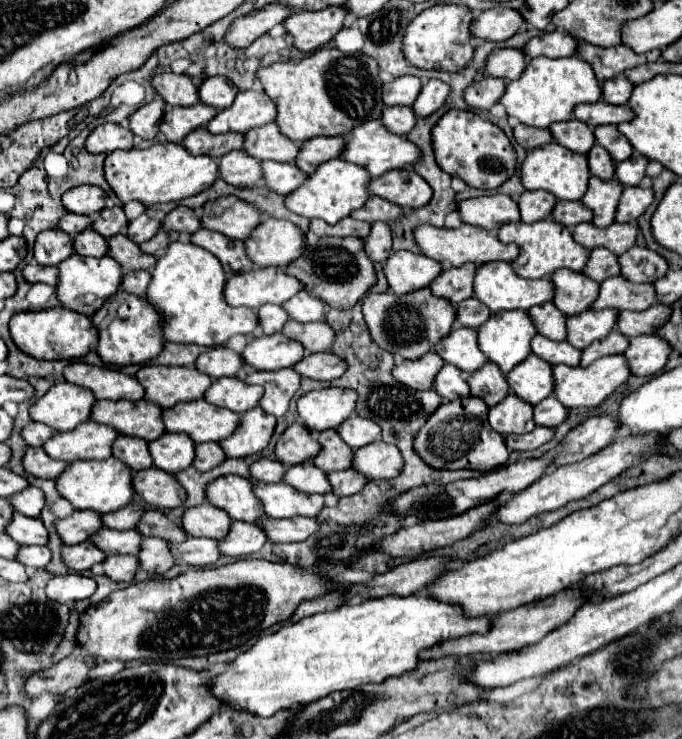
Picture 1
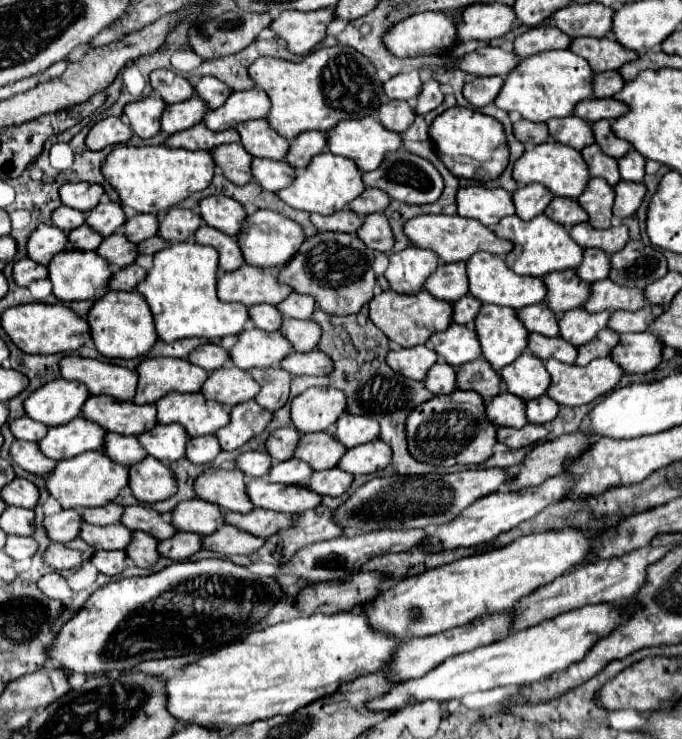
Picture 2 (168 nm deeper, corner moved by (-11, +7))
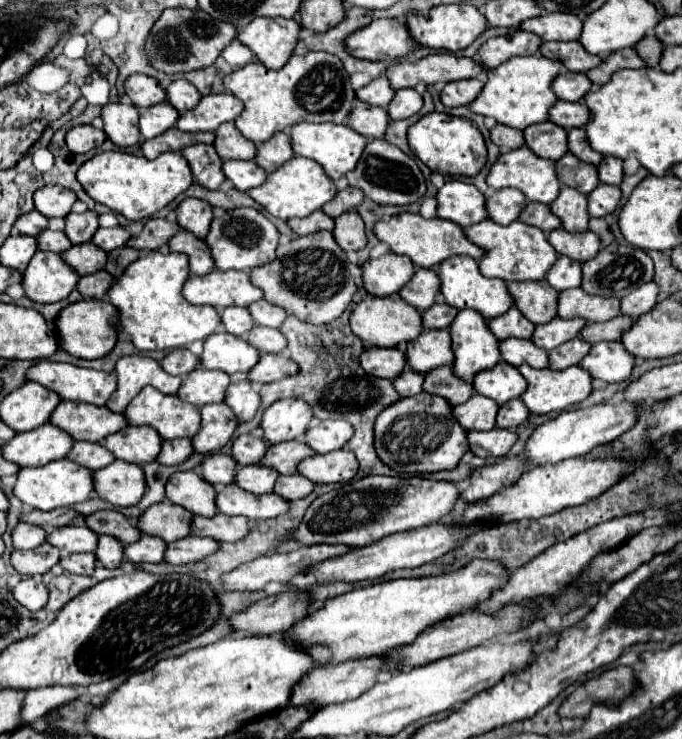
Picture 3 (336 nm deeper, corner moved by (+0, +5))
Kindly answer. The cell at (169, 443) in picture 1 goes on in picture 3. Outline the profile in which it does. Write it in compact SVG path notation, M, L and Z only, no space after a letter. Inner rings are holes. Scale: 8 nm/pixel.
M144 425L124 427L118 433L112 433L104 439L104 447L112 451L116 459L136 465L156 461L160 453L160 445L162 445L160 435L152 427L144 427Z

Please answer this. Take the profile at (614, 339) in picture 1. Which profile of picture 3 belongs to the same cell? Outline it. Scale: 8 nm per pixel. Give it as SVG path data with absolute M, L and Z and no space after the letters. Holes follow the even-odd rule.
M580 337L564 343L562 347L556 347L548 353L548 369L554 371L562 371L566 367L578 365L580 359L590 351L590 345L586 341L582 341Z

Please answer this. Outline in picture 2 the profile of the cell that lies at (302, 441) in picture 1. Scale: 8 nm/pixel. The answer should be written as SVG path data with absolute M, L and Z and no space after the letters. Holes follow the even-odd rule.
M293 425L273 431L267 439L267 449L269 449L269 455L273 457L273 461L291 459L295 455L295 445L299 445L299 435L301 433Z

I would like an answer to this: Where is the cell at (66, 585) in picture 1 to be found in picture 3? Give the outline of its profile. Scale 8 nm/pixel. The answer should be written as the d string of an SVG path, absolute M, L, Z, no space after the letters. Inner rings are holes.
M28 577L24 581L20 581L14 589L12 589L14 599L24 605L28 611L38 611L46 605L48 601L48 589L42 581L38 581L36 577Z

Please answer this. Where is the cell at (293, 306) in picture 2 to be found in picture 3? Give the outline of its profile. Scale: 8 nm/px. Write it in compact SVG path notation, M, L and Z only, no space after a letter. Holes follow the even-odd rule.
M260 299L256 303L250 303L248 313L252 315L256 325L264 325L264 327L280 327L282 321L286 319L286 311L282 311L276 305L264 303L264 299Z

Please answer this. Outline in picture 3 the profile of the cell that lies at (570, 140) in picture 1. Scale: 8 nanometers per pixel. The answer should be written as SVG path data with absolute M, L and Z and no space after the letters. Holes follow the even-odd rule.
M552 121L526 127L524 141L526 141L526 147L542 159L558 161L562 155L568 153L568 133L566 129L554 125Z

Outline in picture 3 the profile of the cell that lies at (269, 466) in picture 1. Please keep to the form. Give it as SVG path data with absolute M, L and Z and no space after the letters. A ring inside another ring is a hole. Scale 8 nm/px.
M210 453L200 463L200 475L208 483L232 483L236 471L236 461L230 455Z

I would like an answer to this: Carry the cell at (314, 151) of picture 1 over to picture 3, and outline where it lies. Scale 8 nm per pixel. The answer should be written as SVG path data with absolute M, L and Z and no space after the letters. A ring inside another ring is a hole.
M276 133L268 141L260 143L256 149L256 165L262 167L266 173L276 171L284 161L294 157L292 145L286 133Z

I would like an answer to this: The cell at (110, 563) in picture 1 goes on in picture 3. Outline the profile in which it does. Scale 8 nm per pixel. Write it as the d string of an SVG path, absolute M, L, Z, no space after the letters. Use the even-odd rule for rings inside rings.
M74 553L74 555L64 555L60 559L60 565L68 573L80 573L80 575L92 575L96 567L96 557L94 553Z

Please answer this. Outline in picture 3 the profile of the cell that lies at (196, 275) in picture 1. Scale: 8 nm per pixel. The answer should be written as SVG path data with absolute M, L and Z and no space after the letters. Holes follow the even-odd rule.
M142 253L108 289L108 301L118 311L114 329L126 335L138 351L186 347L212 335L220 325L220 315L210 305L192 305L182 297L182 285L188 275L188 257L184 253Z

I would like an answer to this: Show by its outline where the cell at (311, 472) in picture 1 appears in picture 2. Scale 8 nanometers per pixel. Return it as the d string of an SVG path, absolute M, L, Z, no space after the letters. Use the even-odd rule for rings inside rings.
M297 457L287 459L283 463L275 463L267 475L269 481L279 481L279 483L287 483L287 485L307 485L307 477L311 477L311 473L315 473L311 469L311 465L307 465L305 461L299 461Z

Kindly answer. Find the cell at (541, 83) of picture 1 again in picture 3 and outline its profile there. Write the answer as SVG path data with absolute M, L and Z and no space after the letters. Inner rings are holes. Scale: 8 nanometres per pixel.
M542 55L512 57L508 59L508 63L502 63L500 67L488 71L488 81L484 89L468 105L468 109L482 117L494 117L498 123L520 131L532 123L542 123L548 119L548 109L558 101L550 87L560 69L562 63L556 63Z

